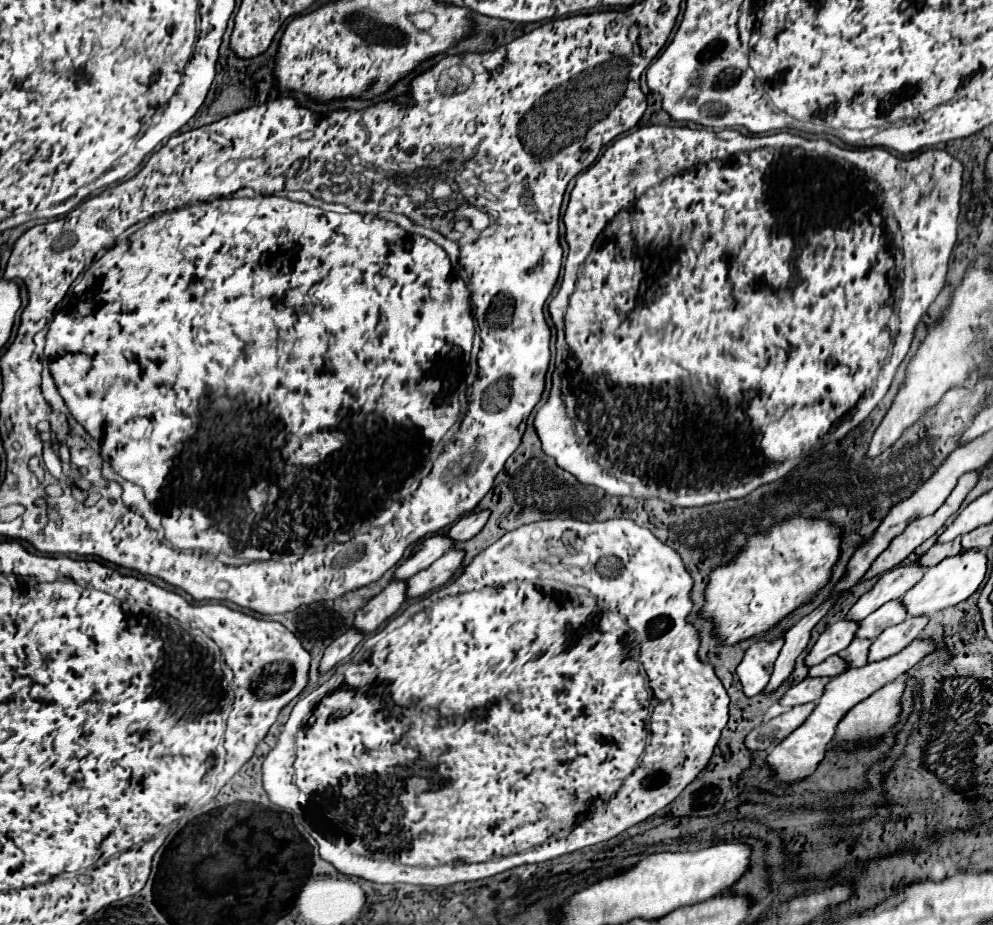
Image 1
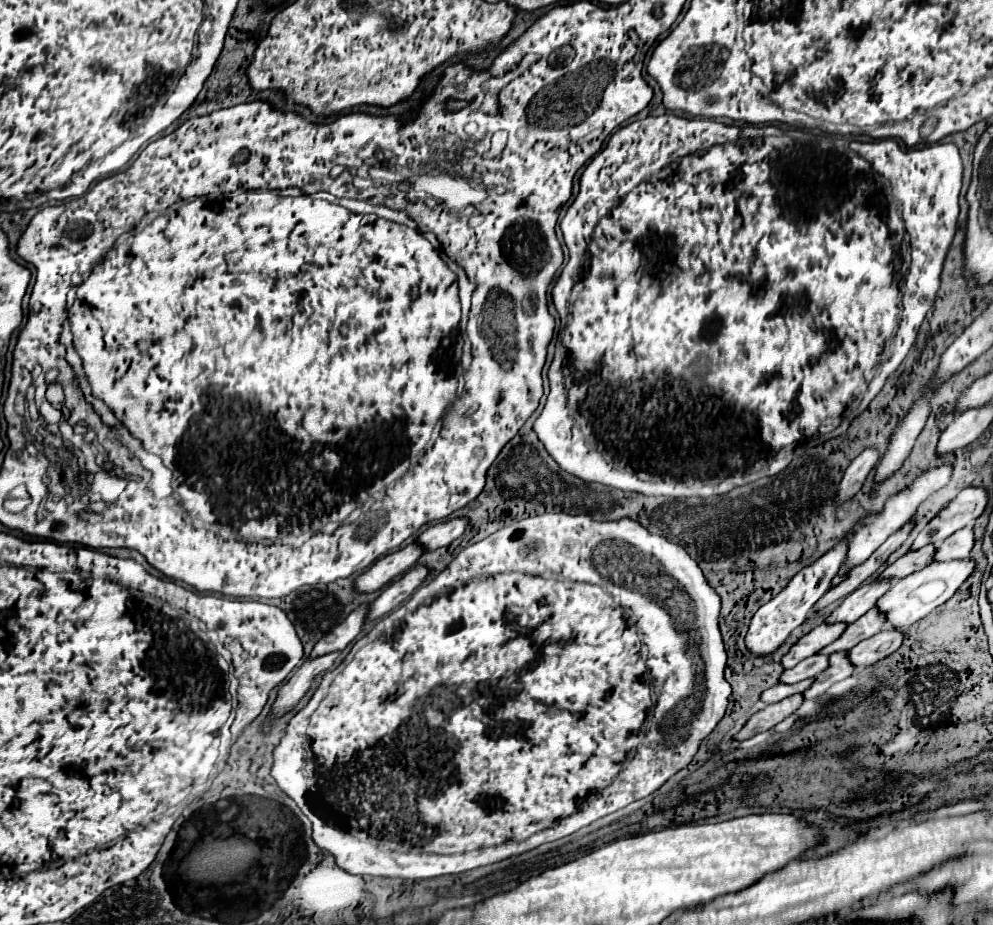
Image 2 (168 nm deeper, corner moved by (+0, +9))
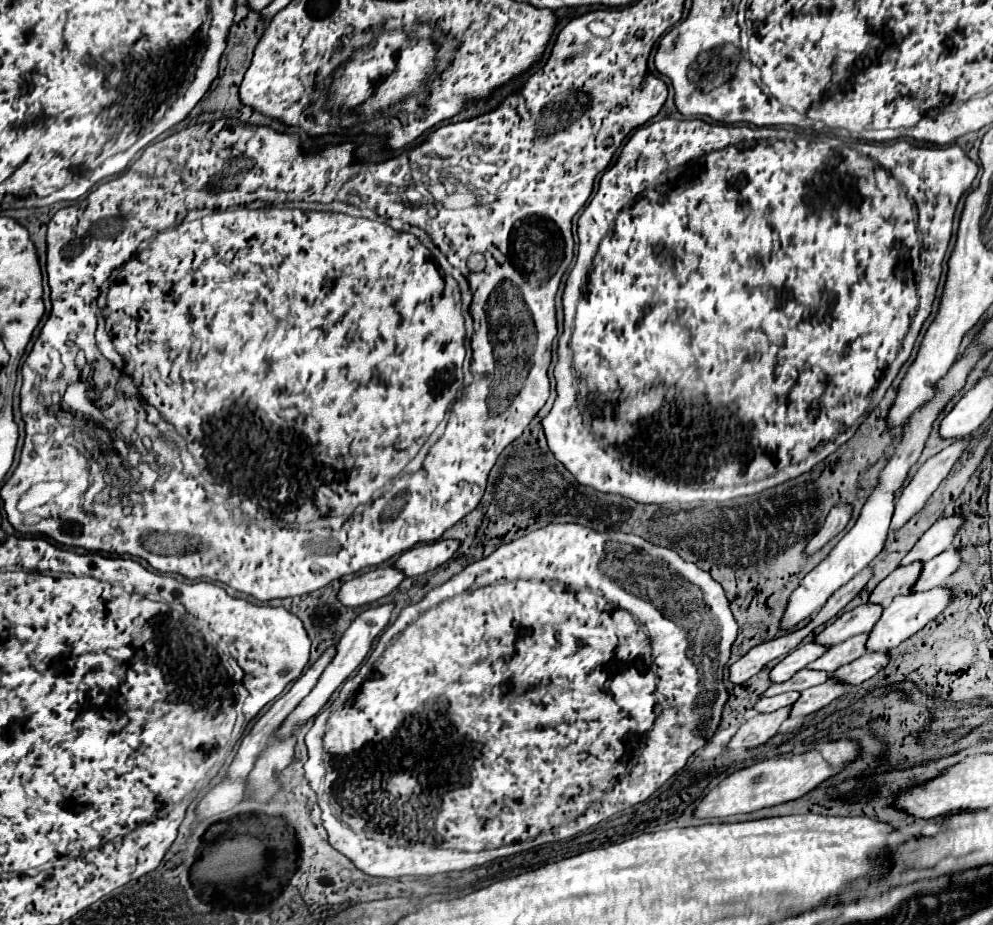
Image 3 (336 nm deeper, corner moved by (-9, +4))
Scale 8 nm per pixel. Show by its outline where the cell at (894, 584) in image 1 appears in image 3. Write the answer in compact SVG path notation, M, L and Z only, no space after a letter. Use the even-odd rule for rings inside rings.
M869 602L863 606L857 606L855 610L839 616L835 622L829 622L823 628L823 632L819 632L819 636L815 636L815 642L829 648L829 646L835 646L835 644L851 638L851 636L871 632L871 628L879 620L881 612L883 612L883 606L875 606Z

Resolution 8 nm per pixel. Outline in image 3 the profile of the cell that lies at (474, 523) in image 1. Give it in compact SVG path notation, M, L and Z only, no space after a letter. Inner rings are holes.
M437 540L433 544L421 544L403 552L393 566L407 578L419 576L445 564L457 548L459 548L457 540Z

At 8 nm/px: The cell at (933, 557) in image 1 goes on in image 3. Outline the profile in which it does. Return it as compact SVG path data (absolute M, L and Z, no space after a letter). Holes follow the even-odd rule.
M911 564L911 566L901 566L895 572L891 572L883 582L877 584L877 588L871 592L869 602L871 604L885 604L893 600L893 596L899 594L911 594L911 586L919 578L921 564Z

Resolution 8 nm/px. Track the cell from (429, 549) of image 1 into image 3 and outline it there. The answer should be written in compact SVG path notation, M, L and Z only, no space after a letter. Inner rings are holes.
M381 566L361 576L355 576L349 582L343 582L337 596L343 606L365 606L391 594L403 578L405 576L395 568Z

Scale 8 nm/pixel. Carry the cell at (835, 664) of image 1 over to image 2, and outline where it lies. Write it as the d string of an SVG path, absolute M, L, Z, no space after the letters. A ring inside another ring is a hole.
M816 653L804 661L800 661L796 667L792 669L786 669L780 677L782 683L798 683L802 679L810 679L810 677L816 677L820 675L824 669L828 667L828 657L822 655L822 653Z

